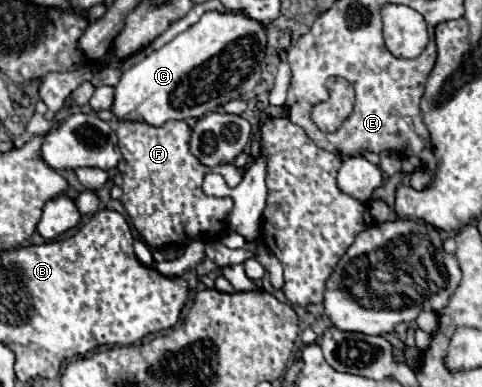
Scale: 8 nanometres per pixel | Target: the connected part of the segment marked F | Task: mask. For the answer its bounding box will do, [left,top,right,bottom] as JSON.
[115,120,243,248]

